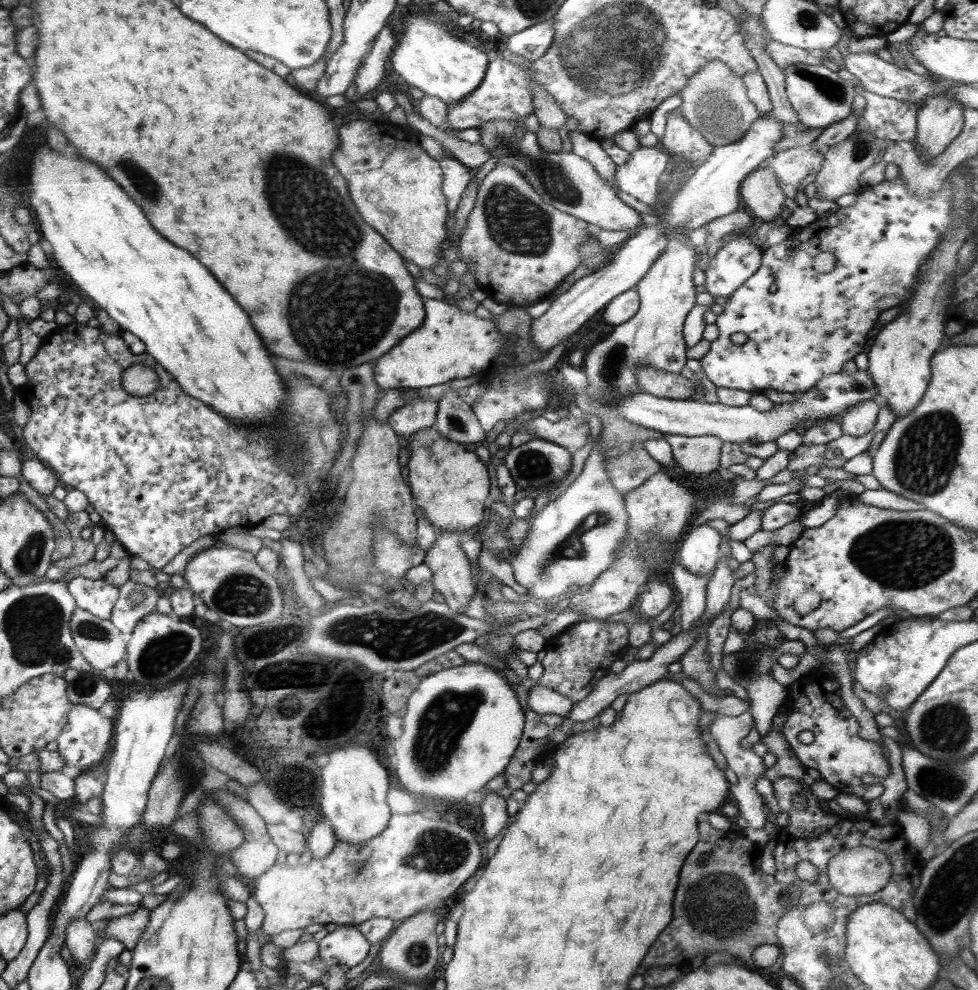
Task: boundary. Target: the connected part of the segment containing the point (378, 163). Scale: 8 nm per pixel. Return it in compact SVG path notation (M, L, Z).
M354 119L337 131L339 145L333 152L334 166L346 180L346 188L362 218L401 254L404 261L409 260L420 268L430 269L440 265L443 261L441 246L448 235L447 225L451 215L447 209L447 198L442 194L443 172L439 162L424 151L417 137L408 129L391 122Z

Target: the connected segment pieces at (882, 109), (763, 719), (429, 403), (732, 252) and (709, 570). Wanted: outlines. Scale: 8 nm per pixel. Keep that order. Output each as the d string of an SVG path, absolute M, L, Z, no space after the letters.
M842 68L837 71L841 78L855 84L857 94L861 94L867 102L862 119L867 123L867 129L880 139L910 141L917 152L918 160L922 163L932 162L934 156L927 156L919 150L915 141L917 133L918 104L904 102L895 98L880 96L868 92L856 76Z
M760 673L757 679L748 681L745 691L750 698L749 713L753 716L754 726L764 738L772 725L772 718L787 699L787 687L780 685L772 673Z
M416 395L406 405L397 408L387 419L390 429L399 437L408 437L422 429L433 427L438 412L438 401Z
M751 232L730 238L707 264L708 269L705 271L706 279L703 284L705 292L709 292L712 296L730 296L759 269L762 253L763 251L755 245Z
M702 524L685 532L679 564L692 574L711 576L720 560L721 537L717 524Z

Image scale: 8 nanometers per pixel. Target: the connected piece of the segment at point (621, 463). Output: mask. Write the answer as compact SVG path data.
M642 442L635 443L630 451L603 460L605 471L614 488L624 494L644 484L650 476L660 472L662 466L645 450Z

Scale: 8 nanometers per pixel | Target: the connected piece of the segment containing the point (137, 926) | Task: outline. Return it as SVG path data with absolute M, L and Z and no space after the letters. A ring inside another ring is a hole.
M141 906L134 914L128 914L122 918L112 917L107 924L106 937L112 937L122 942L124 947L132 952L140 940L140 936L146 930L147 922L150 920L149 914L149 910Z

